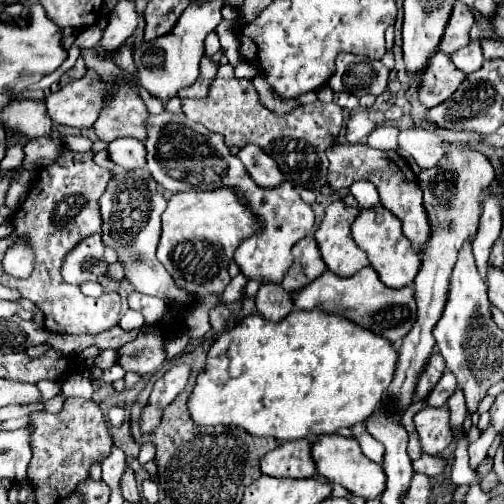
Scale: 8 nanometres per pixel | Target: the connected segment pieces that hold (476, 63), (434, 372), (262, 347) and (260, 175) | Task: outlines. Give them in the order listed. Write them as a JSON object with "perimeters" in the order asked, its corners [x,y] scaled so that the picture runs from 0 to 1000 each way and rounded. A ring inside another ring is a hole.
{"perimeters":[[[[933,85],[925,93],[913,93],[913,101],[901,101],[893,109],[893,117],[897,117],[901,133],[913,137],[917,145],[925,145],[925,149],[948,141],[956,133],[956,125],[960,125],[952,85]]],[[[853,704],[841,736],[833,740],[829,748],[829,760],[825,760],[825,776],[821,776],[821,788],[829,796],[841,796],[853,768],[861,768],[861,760],[869,760],[869,752],[877,748],[877,736],[881,736],[885,720],[877,712],[877,704]]],[[[583,613],[552,641],[536,641],[520,625],[492,625],[425,673],[409,728],[393,740],[373,792],[373,815],[389,843],[476,847],[496,863],[544,867],[552,879],[667,859],[675,847],[718,839],[750,808],[754,788],[782,752],[786,708],[766,673],[750,673],[750,665],[702,649],[690,633],[671,633],[671,625]]],[[[488,288],[472,300],[472,315],[484,323],[500,355],[520,371],[548,371],[563,351],[552,327],[508,288]]]]}

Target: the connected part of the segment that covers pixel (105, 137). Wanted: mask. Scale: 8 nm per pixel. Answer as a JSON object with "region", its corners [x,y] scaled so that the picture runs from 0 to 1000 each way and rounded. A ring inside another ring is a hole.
{"region":[[[226,157],[226,185],[202,212],[187,260],[198,280],[218,280],[234,272],[290,276],[290,208],[278,188],[258,173],[250,157]]]}

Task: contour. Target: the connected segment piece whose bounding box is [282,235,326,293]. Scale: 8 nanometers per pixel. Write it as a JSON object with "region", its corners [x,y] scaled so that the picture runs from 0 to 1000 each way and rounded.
{"region":[[[619,466],[595,474],[579,490],[579,506],[583,506],[583,522],[575,526],[571,542],[560,554],[560,569],[575,581],[599,573],[603,565],[611,565],[615,558],[623,558],[631,546],[647,538],[647,522],[639,518],[631,482]]]}

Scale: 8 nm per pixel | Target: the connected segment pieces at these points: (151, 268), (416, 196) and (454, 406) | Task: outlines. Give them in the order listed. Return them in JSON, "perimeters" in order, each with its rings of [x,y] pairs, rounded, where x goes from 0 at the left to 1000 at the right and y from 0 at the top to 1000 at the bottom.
{"perimeters":[[[[234,335],[222,343],[210,379],[194,395],[202,423],[202,478],[210,490],[222,490],[234,506],[234,518],[246,530],[250,558],[266,569],[266,577],[286,585],[306,585],[341,601],[369,601],[369,577],[345,569],[333,538],[310,514],[310,490],[317,474],[317,423],[329,415],[329,395],[313,379],[313,363],[306,363],[298,339],[290,335]]],[[[663,284],[651,296],[651,375],[671,379],[683,371],[694,371],[702,359],[738,359],[754,383],[758,407],[778,419],[794,438],[798,438],[798,458],[802,466],[833,490],[849,466],[853,466],[853,446],[845,435],[845,419],[837,411],[837,379],[829,371],[829,351],[813,335],[802,312],[794,312],[786,300],[750,300],[730,292],[726,284]]],[[[905,768],[905,776],[901,776],[901,784],[889,792],[889,812],[893,812],[893,819],[897,819],[897,851],[901,855],[909,855],[913,847],[917,847],[917,839],[921,839],[921,831],[925,831],[925,819],[929,819],[929,812],[925,812],[925,796],[921,796],[921,780],[917,780],[917,772],[913,768]]]]}

